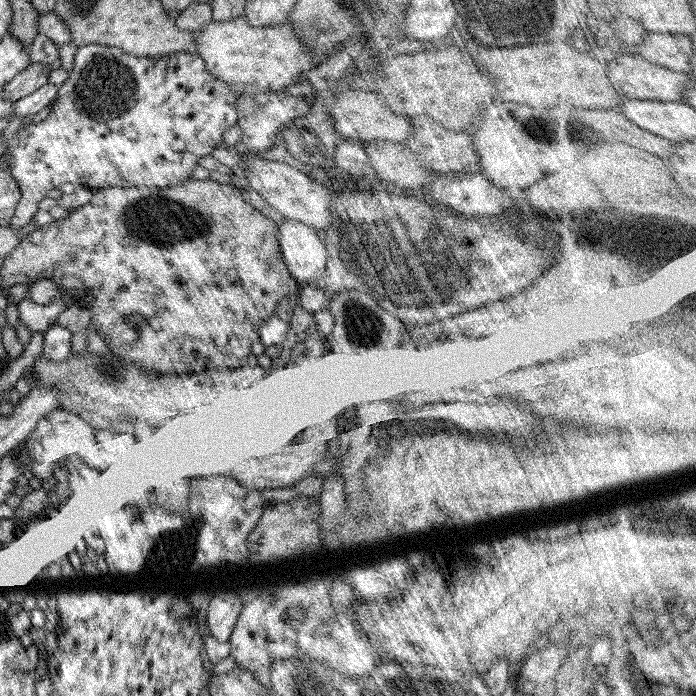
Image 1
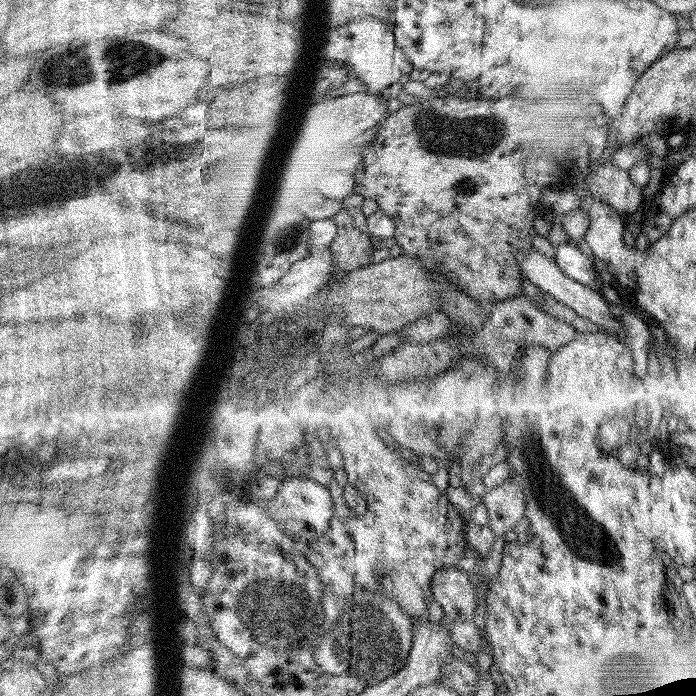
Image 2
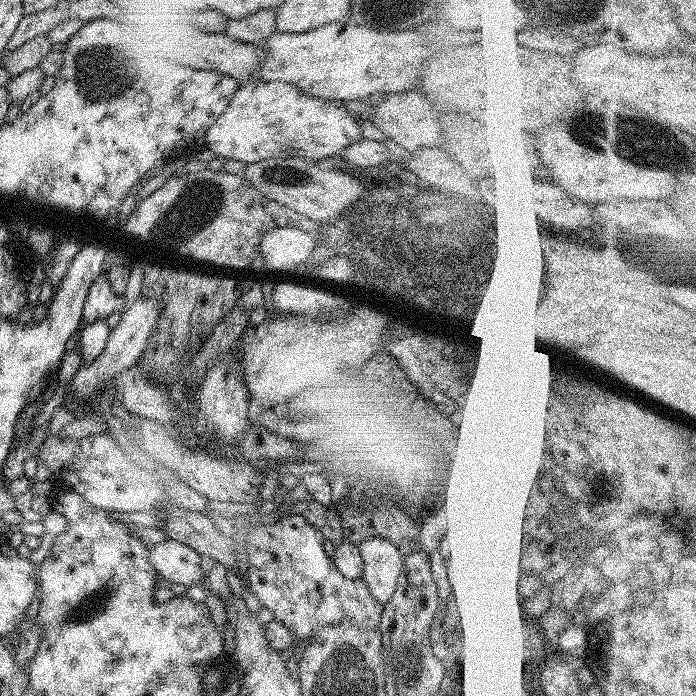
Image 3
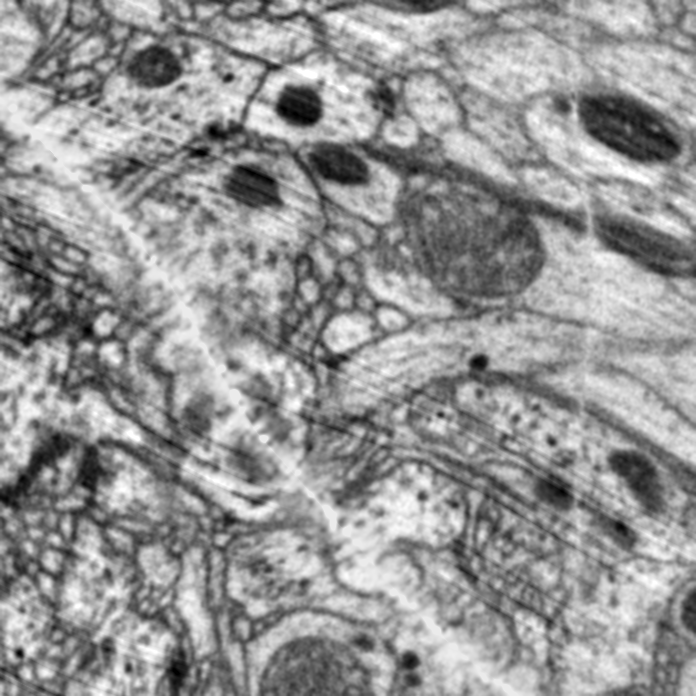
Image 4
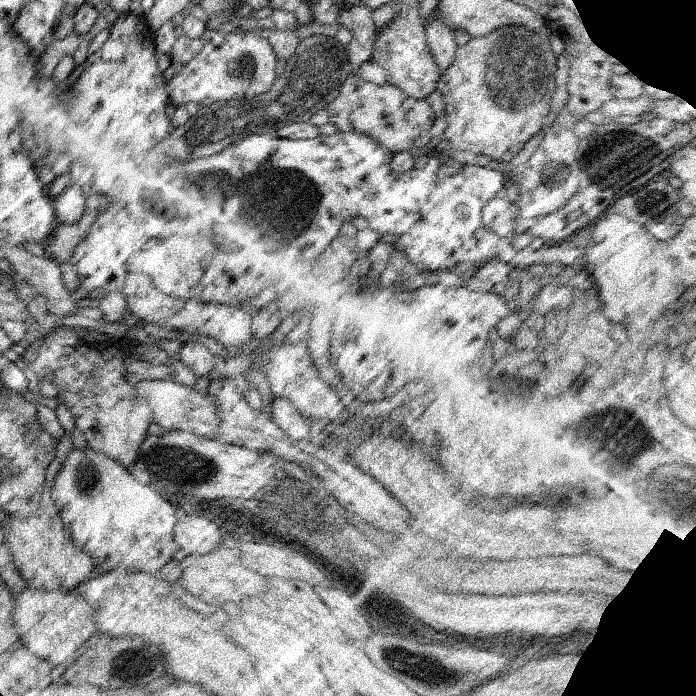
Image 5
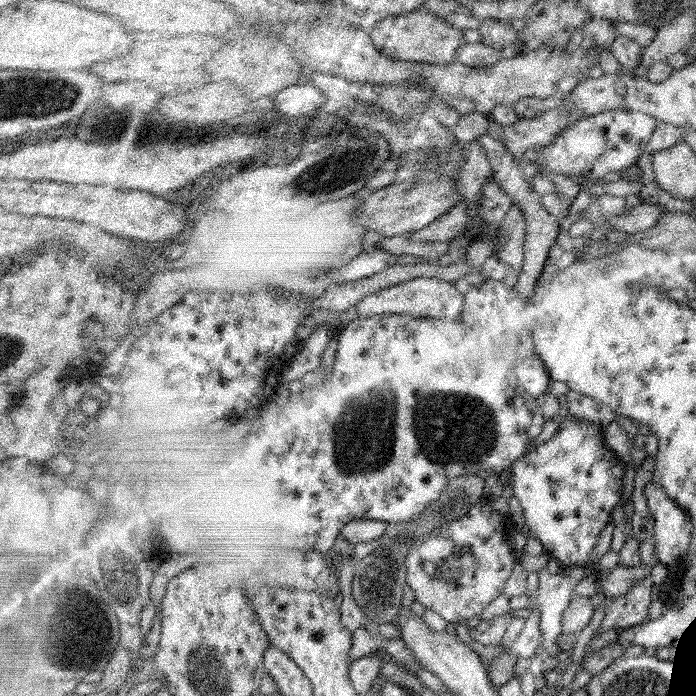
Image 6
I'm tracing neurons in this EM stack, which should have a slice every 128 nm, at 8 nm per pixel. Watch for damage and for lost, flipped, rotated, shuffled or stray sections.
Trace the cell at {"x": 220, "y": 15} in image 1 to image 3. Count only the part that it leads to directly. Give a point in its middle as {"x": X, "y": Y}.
{"x": 256, "y": 28}

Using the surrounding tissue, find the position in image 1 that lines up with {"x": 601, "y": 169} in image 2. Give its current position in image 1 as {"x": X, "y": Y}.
{"x": 38, "y": 249}

